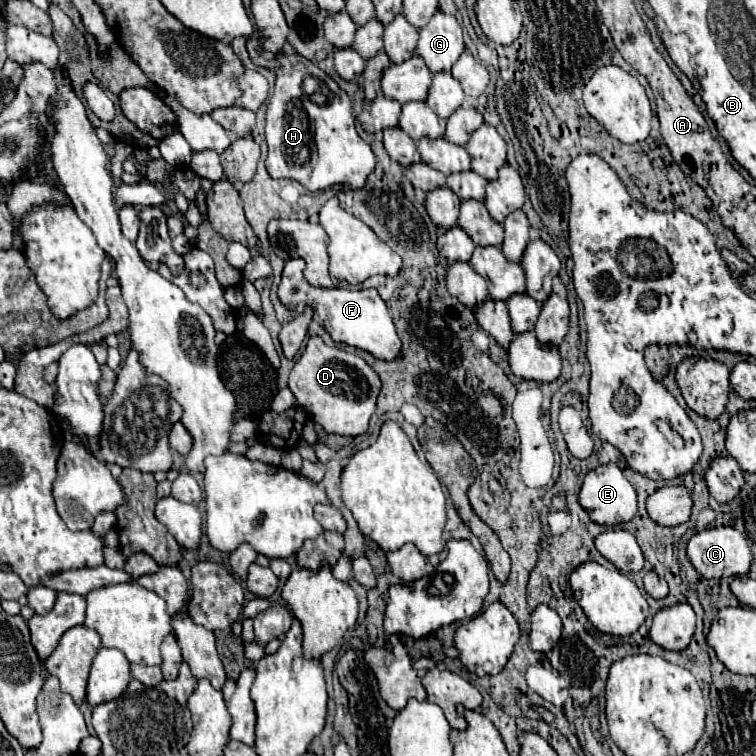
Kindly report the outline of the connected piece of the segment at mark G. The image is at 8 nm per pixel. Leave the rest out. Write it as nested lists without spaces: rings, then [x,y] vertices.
[[[441,10],[435,12],[429,24],[419,30],[419,42],[415,52],[425,60],[427,68],[433,74],[449,72],[457,58],[463,54],[463,50],[463,30],[459,22],[453,16],[443,14]]]

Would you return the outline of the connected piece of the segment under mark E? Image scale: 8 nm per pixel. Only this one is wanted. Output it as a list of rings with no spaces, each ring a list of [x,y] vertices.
[[[603,464],[585,476],[579,492],[579,504],[585,508],[585,512],[595,524],[615,526],[621,522],[629,522],[635,516],[637,494],[635,494],[635,488],[627,482],[623,472],[615,464]]]

